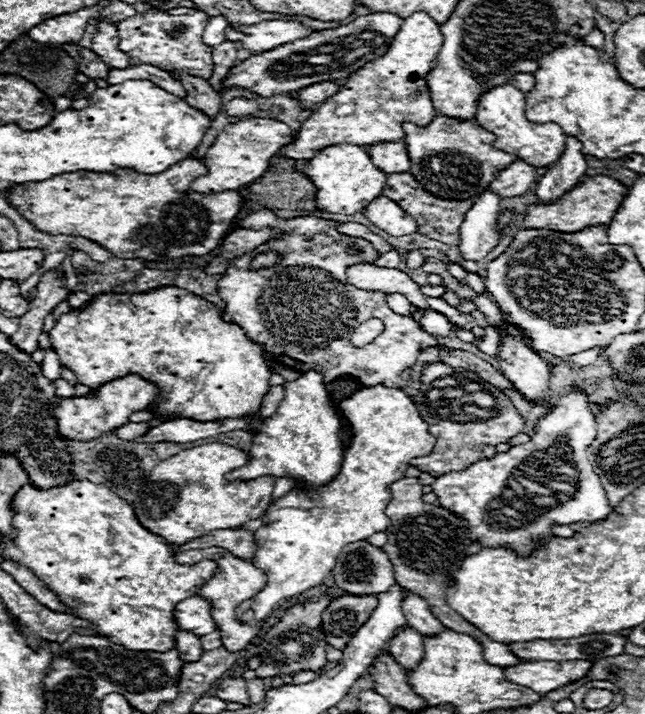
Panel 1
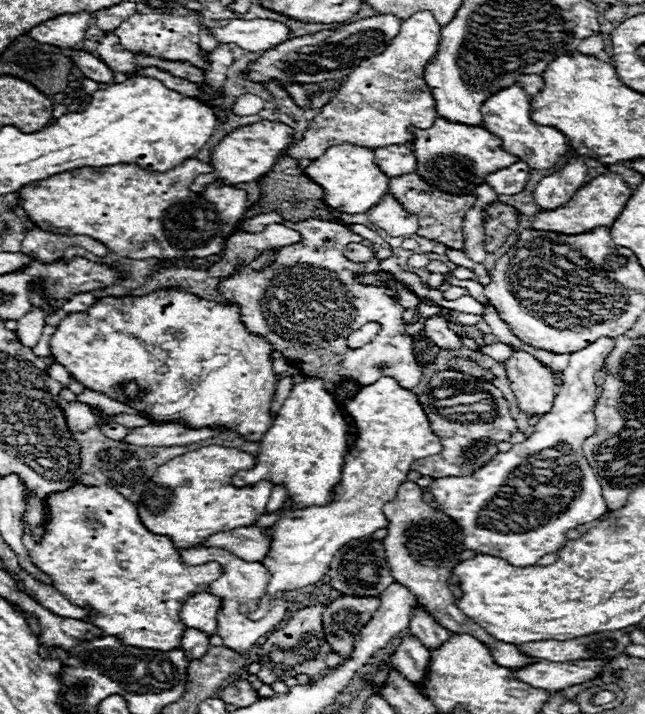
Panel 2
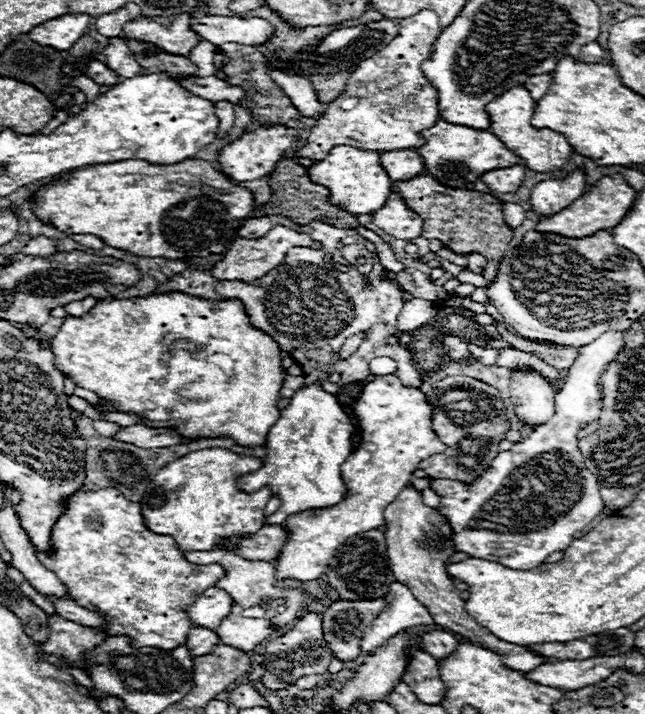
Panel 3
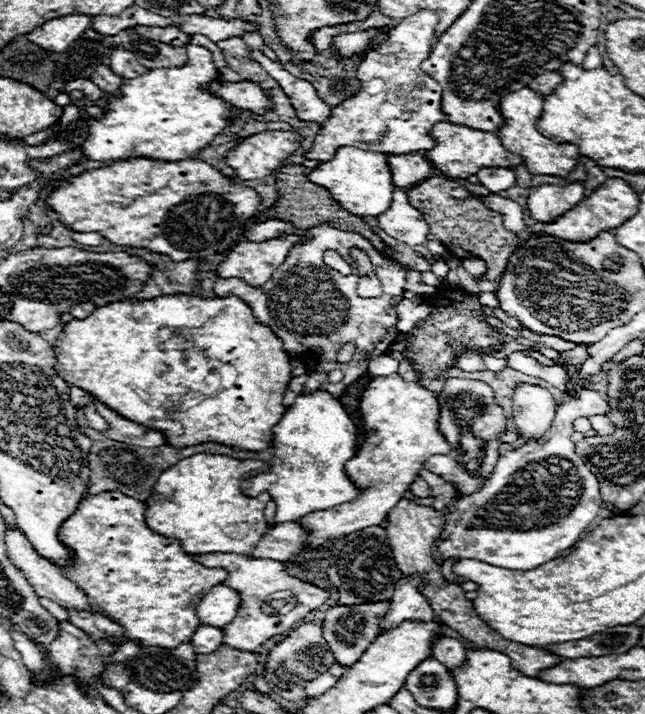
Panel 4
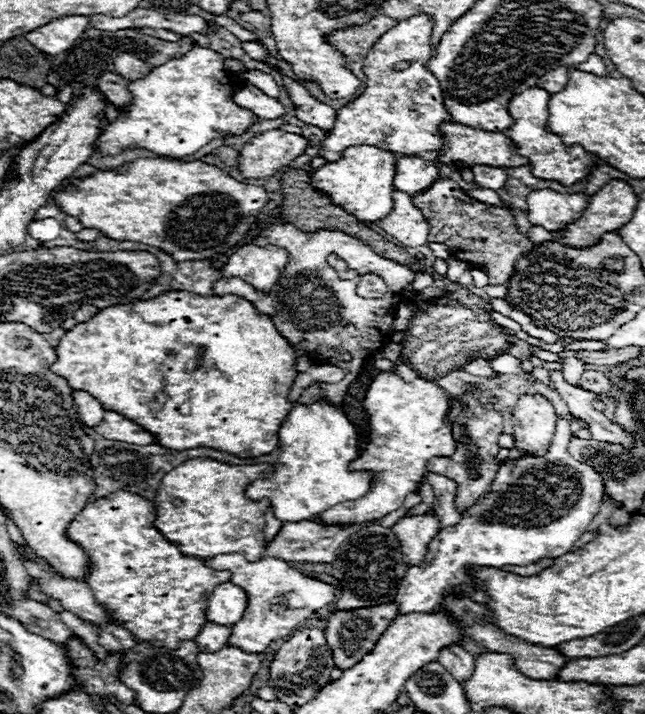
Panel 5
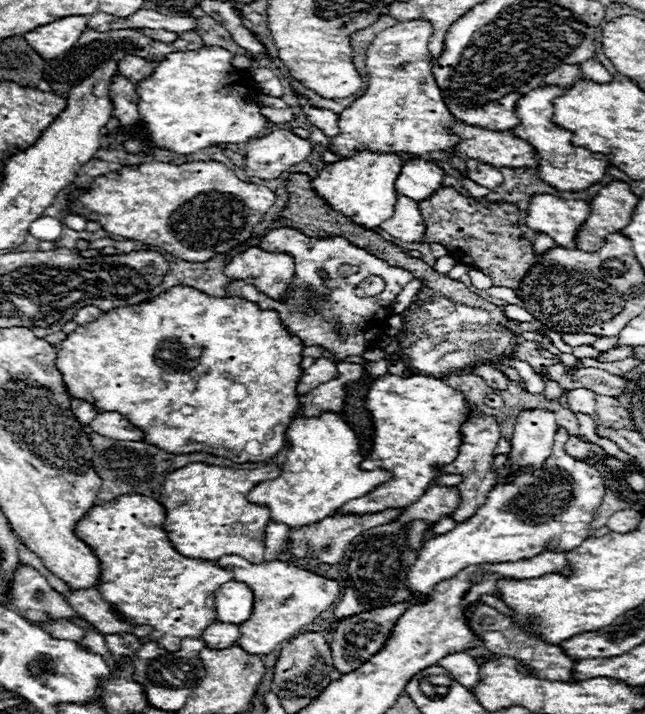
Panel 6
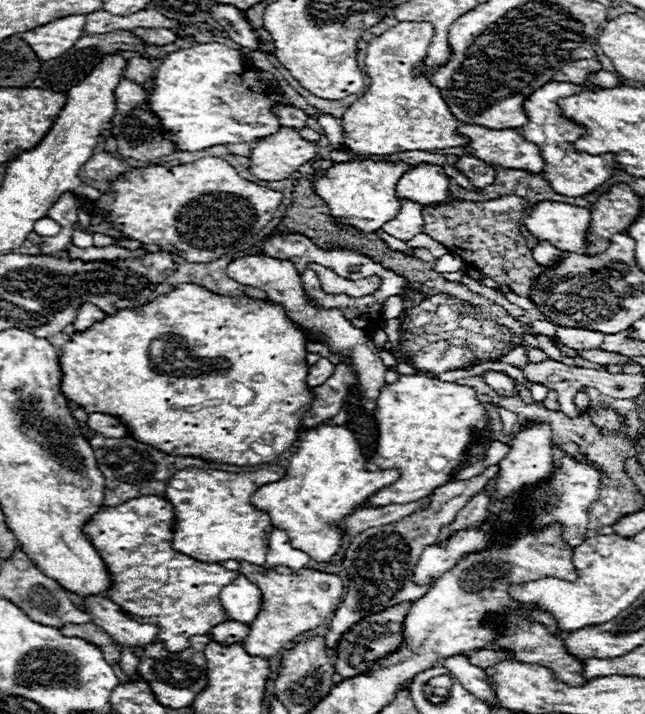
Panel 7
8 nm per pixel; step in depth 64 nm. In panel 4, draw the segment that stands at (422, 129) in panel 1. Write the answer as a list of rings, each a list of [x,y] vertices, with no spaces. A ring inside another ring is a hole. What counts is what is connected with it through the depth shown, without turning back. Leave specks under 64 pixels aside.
[[[438,122],[428,134],[434,138],[436,146],[426,150],[424,158],[432,164],[438,176],[444,176],[448,180],[456,180],[456,178],[466,180],[468,176],[476,174],[476,168],[514,168],[524,162],[518,154],[508,152],[502,146],[498,134],[494,132],[482,132],[482,130],[474,130],[474,128],[450,124],[450,122]]]

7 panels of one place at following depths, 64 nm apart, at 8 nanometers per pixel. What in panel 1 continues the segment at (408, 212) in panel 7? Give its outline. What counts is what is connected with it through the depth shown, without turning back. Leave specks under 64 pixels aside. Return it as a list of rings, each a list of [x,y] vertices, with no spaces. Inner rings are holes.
[[[378,196],[378,200],[374,200],[374,204],[368,204],[362,214],[390,236],[406,236],[416,232],[416,220],[386,196]]]

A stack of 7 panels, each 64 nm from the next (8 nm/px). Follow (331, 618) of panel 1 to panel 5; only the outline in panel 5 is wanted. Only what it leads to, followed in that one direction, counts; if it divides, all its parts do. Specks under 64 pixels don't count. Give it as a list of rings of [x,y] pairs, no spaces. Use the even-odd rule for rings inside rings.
[[[380,604],[380,606],[354,608],[354,610],[344,610],[344,612],[334,610],[330,614],[326,630],[324,630],[326,642],[328,642],[332,656],[334,656],[334,664],[340,670],[346,670],[346,668],[352,668],[354,664],[358,664],[362,660],[362,656],[374,648],[378,638],[384,634],[384,630],[392,624],[392,620],[396,616],[398,616],[396,604]]]

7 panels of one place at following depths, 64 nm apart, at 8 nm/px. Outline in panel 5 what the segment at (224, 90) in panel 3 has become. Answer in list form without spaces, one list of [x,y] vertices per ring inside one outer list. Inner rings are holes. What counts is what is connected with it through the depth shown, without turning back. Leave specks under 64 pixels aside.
[[[244,84],[242,88],[236,88],[232,100],[238,106],[254,112],[258,118],[270,118],[270,120],[274,120],[274,118],[278,118],[278,116],[284,114],[284,108],[282,108],[282,104],[276,98],[266,96],[260,88],[256,88],[252,84]]]

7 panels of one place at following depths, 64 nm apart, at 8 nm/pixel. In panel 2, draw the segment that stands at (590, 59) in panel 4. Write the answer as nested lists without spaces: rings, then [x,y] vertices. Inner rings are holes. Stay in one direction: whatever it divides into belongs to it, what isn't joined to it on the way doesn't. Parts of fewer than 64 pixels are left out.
[[[596,32],[596,34],[588,36],[588,38],[584,38],[584,40],[578,44],[578,50],[580,50],[580,52],[588,52],[588,54],[598,56],[598,54],[604,50],[602,34],[600,34],[600,32]]]

